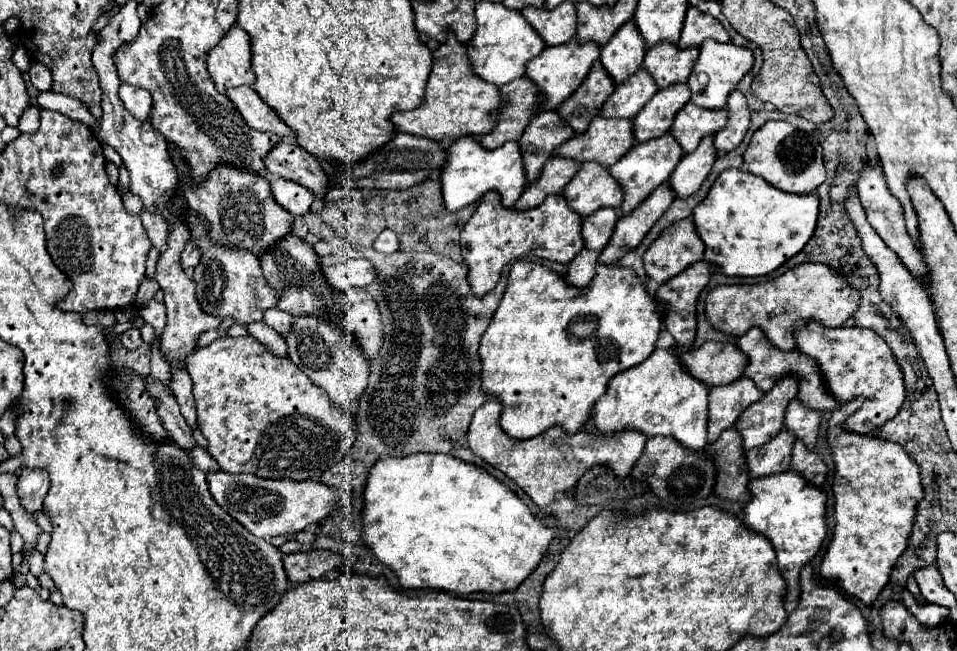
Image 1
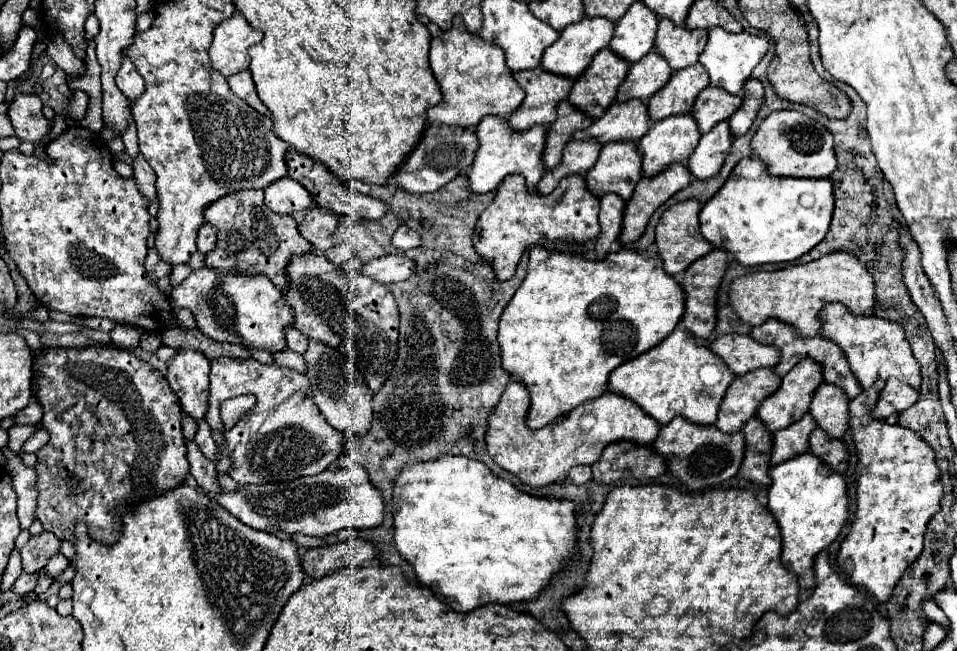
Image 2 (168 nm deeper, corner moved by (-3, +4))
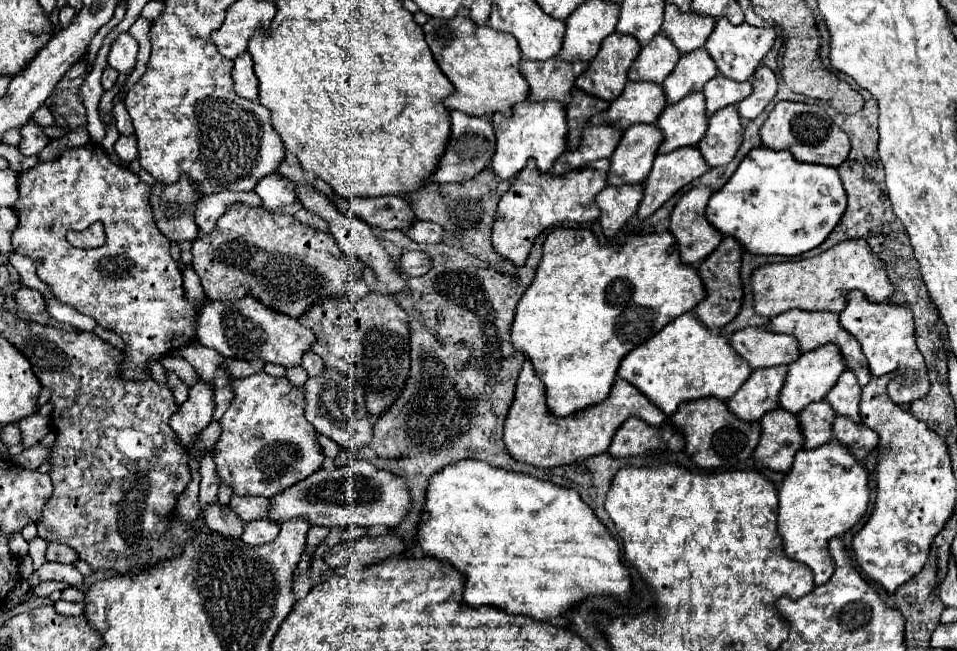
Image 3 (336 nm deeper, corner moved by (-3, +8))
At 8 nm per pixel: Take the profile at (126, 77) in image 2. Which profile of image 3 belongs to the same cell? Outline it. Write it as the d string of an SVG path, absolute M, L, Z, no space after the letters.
M124 32L114 40L108 54L108 64L118 72L130 74L134 70L136 56L138 56L138 42L128 32Z

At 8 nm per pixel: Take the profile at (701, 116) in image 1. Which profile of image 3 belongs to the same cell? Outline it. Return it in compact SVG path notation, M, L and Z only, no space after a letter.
M718 74L704 86L706 114L712 116L716 110L726 108L730 104L738 104L740 100L744 100L750 94L752 94L750 82L736 82L736 80L730 80Z

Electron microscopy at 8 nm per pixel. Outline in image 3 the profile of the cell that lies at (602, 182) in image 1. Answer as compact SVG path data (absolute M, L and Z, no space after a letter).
M636 124L624 130L610 158L612 168L608 172L608 184L622 186L644 182L658 152L658 140L662 140L662 132L658 132L656 124Z

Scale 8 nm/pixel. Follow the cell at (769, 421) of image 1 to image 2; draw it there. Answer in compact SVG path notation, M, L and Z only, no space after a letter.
M800 360L784 378L782 378L782 384L780 388L770 394L756 410L756 418L762 420L762 424L766 426L768 432L778 432L794 422L798 422L806 412L808 412L808 404L810 404L810 398L814 394L814 390L820 386L822 382L822 368L820 364L816 364L814 360Z

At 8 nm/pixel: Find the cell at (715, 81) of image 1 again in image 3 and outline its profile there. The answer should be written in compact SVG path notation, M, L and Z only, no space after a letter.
M718 18L714 32L710 34L710 38L706 42L706 50L714 58L718 72L722 76L730 76L736 82L746 82L748 78L752 78L752 74L760 66L762 58L770 52L770 48L774 46L774 40L776 40L774 28L756 28L756 26L750 26L746 22L734 26L726 18Z

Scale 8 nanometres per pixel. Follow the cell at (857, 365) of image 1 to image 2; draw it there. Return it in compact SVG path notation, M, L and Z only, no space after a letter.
M826 304L820 312L820 336L838 344L850 364L852 374L862 388L870 388L876 380L884 380L886 386L878 396L870 416L886 420L902 410L910 408L920 396L920 364L912 356L912 350L904 338L904 330L890 320L876 316L854 316L842 304Z

